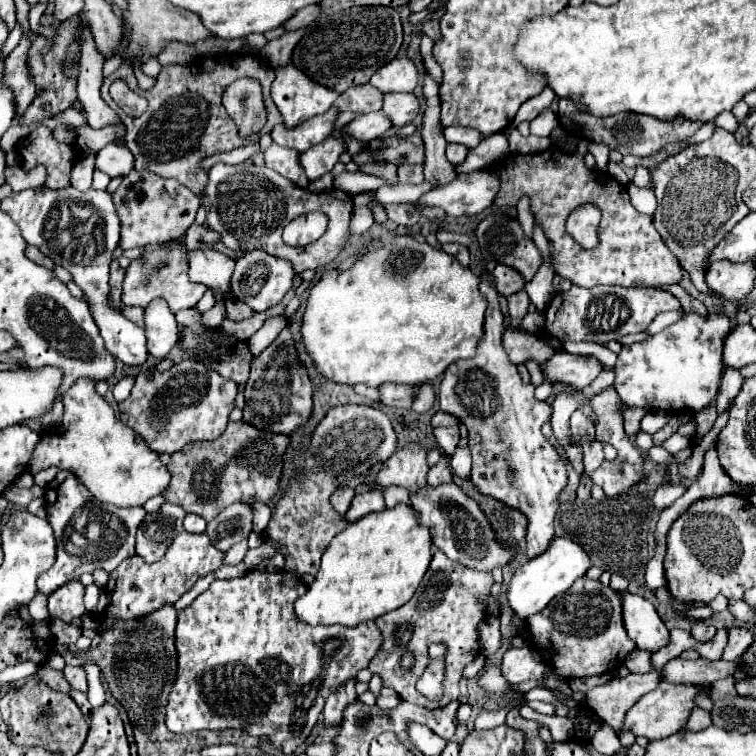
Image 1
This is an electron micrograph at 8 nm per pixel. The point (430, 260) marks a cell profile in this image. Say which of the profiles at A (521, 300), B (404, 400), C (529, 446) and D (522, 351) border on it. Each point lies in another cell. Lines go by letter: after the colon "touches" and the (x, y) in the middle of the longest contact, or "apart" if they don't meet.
A: apart
B: touches (398, 383)
C: touches (482, 327)
D: apart

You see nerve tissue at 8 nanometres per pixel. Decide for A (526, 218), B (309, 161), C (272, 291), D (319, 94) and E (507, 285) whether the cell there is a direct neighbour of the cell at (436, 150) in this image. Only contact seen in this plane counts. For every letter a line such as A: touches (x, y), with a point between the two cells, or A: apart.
A: apart
B: apart
C: apart
D: apart
E: apart

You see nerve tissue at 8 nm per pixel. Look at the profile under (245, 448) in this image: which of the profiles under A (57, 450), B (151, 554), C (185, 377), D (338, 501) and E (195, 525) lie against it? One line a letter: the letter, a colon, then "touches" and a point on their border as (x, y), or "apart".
A: touches (169, 478)
B: touches (178, 506)
C: touches (203, 440)
D: apart
E: touches (198, 515)

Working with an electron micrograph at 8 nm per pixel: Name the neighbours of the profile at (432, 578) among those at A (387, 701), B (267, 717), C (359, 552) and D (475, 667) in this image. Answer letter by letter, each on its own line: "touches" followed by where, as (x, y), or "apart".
A: touches (394, 691)
B: touches (381, 645)
C: touches (413, 593)
D: touches (466, 665)

